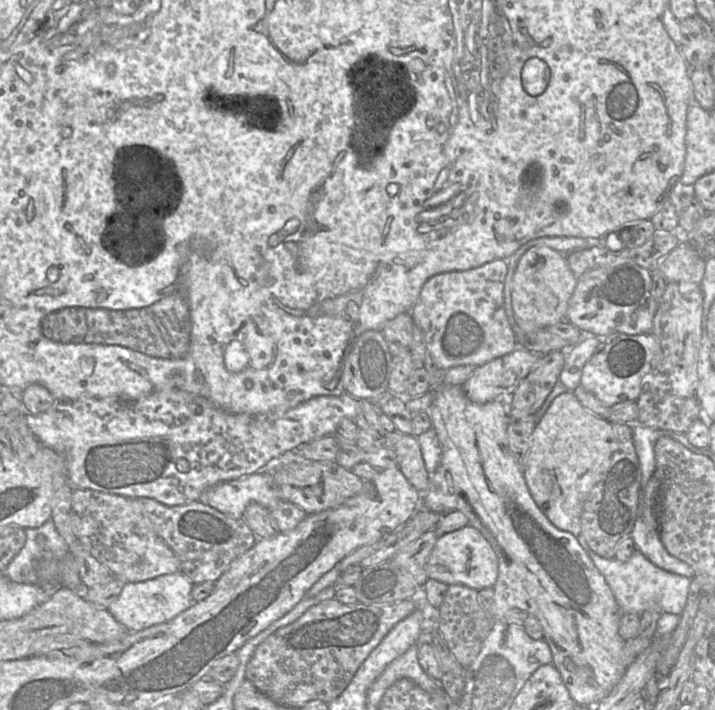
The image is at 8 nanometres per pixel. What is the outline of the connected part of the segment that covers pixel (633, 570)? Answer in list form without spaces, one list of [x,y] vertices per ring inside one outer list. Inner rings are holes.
[[[576,536],[579,544],[593,561],[612,590],[621,614],[641,614],[645,611],[681,615],[686,606],[691,579],[665,571],[654,565],[639,550],[635,549],[626,562],[615,558],[606,559],[591,551],[584,536]]]

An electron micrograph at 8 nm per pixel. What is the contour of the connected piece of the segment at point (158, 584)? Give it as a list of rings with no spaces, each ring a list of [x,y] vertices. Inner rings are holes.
[[[181,571],[160,575],[146,581],[126,582],[118,598],[107,609],[129,631],[140,631],[168,622],[192,606],[193,586],[194,583]]]

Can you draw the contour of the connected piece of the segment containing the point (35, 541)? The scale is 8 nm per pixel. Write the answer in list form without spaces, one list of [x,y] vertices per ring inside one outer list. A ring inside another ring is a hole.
[[[48,519],[37,528],[24,529],[26,533],[25,544],[2,573],[16,583],[54,584],[58,575],[59,562],[68,554],[65,540],[58,533],[52,519]]]

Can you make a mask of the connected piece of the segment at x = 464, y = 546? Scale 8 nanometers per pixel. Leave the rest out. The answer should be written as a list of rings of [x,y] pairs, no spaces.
[[[470,525],[443,534],[437,539],[426,562],[428,578],[446,585],[463,585],[474,590],[494,587],[498,578],[498,558],[482,533]]]

